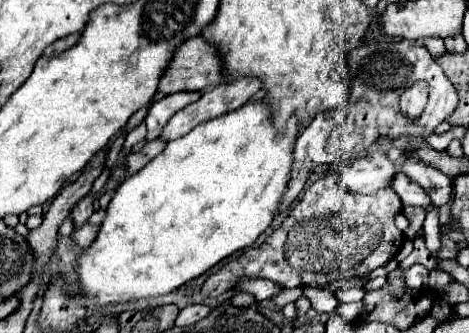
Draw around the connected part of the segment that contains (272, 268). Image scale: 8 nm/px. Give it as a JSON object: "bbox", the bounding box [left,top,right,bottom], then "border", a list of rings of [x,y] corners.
{"bbox":[200,173,406,297],"border":[[[328,173],[302,193],[302,199],[298,199],[284,223],[266,237],[260,247],[244,251],[210,275],[200,293],[202,297],[214,297],[214,291],[224,293],[234,289],[244,277],[270,279],[282,287],[302,287],[310,283],[332,285],[336,281],[362,277],[390,261],[404,245],[406,237],[394,225],[400,211],[402,201],[394,189],[380,189],[374,195],[346,193],[346,189],[338,185],[336,173]]]}

